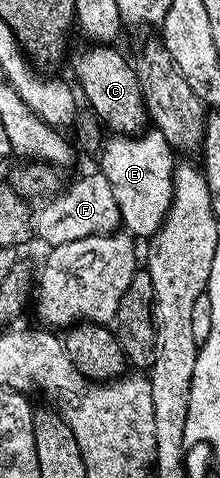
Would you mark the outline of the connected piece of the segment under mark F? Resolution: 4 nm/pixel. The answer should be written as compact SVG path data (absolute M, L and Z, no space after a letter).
M94 171L73 182L65 191L45 204L34 216L34 234L49 247L58 247L83 237L112 235L121 227L121 213L111 193L111 181Z

